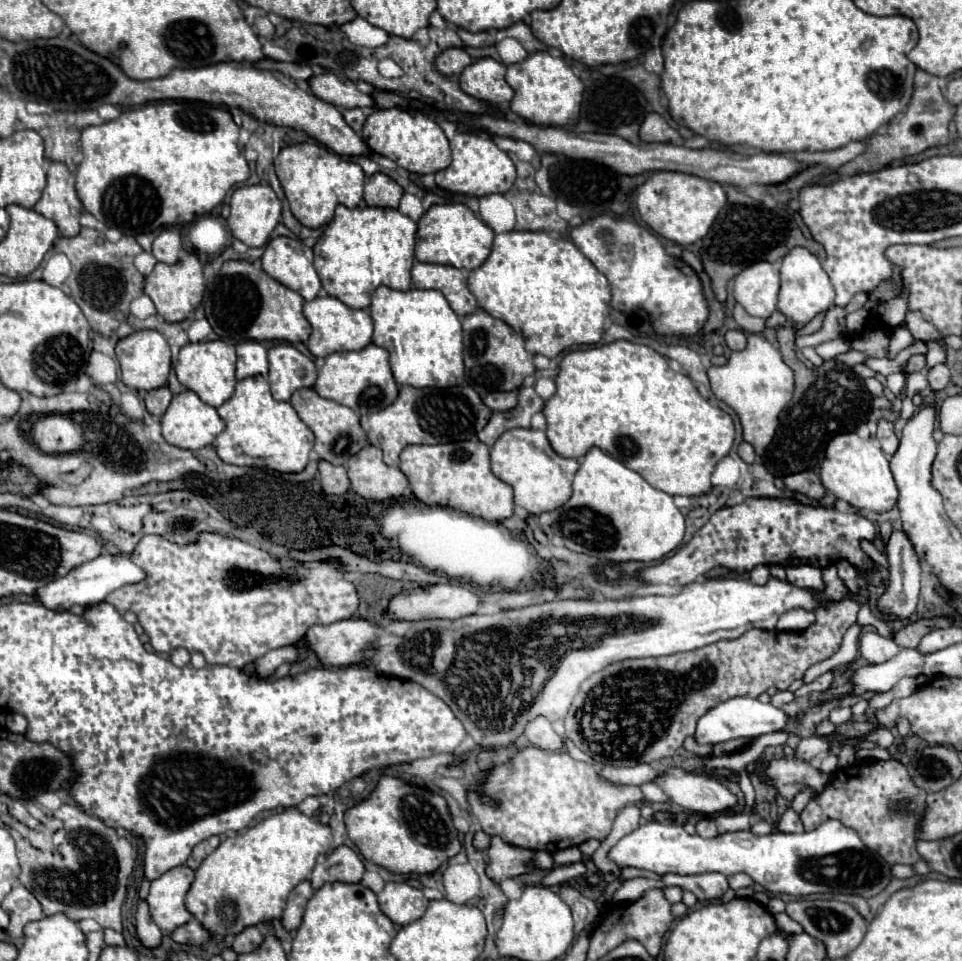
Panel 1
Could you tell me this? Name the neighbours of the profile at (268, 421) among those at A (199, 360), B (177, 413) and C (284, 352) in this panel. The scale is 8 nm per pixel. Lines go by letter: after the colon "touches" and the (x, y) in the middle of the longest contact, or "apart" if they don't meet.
A: touches (230, 396)
B: touches (223, 422)
C: touches (271, 393)

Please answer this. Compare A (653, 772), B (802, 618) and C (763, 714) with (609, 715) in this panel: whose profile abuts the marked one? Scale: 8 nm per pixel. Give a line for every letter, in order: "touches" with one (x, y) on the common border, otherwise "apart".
A: touches (628, 765)
B: touches (800, 630)
C: touches (721, 702)

